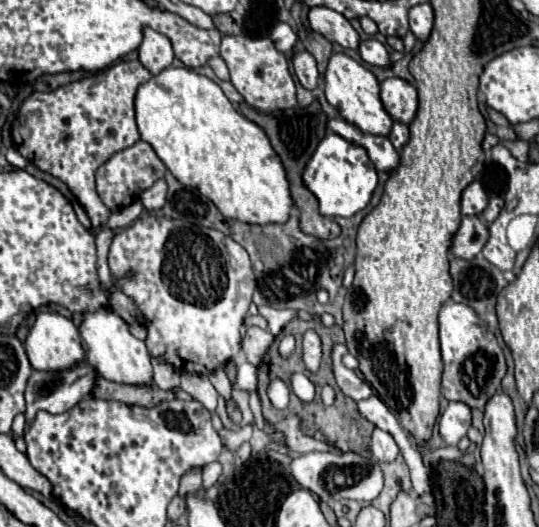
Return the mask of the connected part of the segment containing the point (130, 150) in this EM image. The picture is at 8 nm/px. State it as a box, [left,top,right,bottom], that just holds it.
[96,141,166,209]

